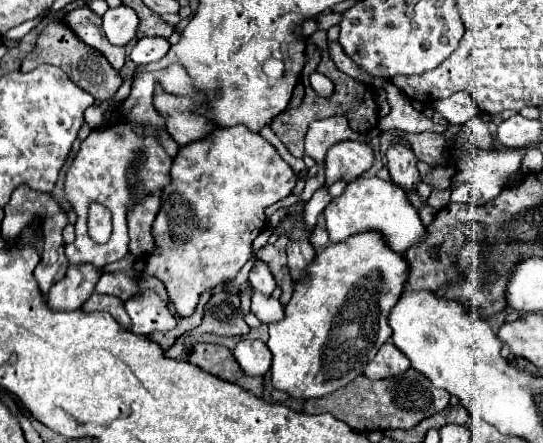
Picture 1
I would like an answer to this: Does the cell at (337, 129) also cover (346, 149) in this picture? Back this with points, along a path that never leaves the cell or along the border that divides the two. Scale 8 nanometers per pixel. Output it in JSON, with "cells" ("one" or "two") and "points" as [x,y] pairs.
{"cells":"two","points":[[324,167],[324,155],[333,144],[348,139],[357,139],[358,141],[370,143]]}

